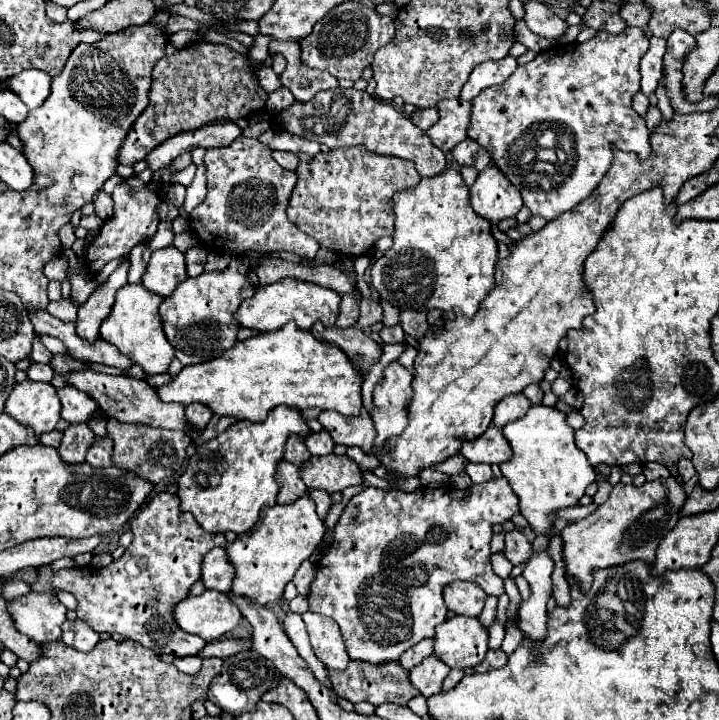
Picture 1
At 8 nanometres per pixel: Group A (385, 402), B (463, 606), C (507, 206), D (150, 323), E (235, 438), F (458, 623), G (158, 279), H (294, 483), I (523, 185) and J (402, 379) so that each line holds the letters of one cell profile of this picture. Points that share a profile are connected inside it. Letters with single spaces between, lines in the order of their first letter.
A J
B
C
D
E
F
G
H
I

